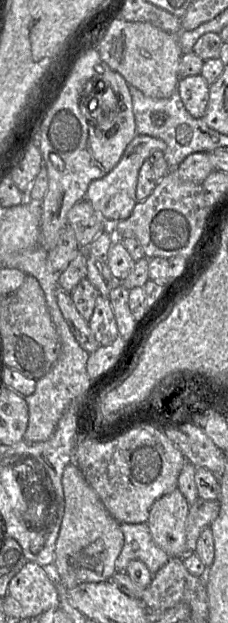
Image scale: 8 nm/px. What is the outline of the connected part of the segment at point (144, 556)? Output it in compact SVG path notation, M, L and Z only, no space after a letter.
M147 522L120 523L120 529L124 535L124 544L115 562L116 572L125 571L130 561L139 560L146 565L153 577L168 562L170 556L155 544Z

